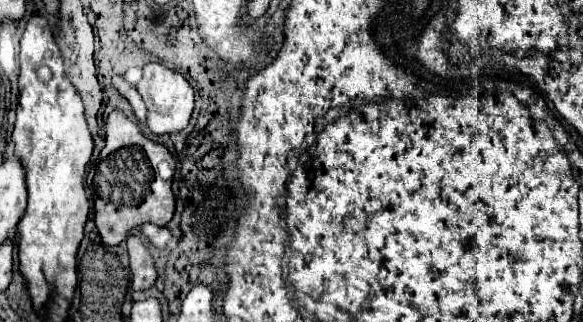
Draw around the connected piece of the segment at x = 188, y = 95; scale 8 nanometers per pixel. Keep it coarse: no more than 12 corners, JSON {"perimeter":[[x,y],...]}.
{"perimeter":[[148,63],[136,89],[154,135],[182,131],[194,91],[180,73]]}

